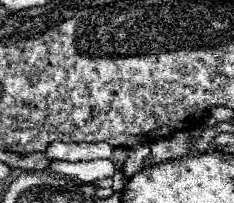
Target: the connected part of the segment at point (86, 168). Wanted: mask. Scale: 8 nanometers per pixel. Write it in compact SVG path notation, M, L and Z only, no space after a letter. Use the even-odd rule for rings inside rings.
M51 160L47 166L53 174L63 174L69 178L77 178L81 182L93 182L105 176L113 176L111 160L89 160L89 162L63 162Z

